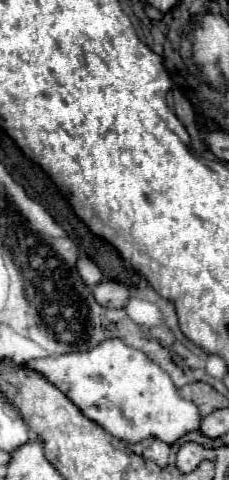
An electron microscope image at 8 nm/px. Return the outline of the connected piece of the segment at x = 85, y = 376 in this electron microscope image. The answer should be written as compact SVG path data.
M108 339L84 353L42 357L26 365L56 385L88 419L126 443L156 437L172 445L184 433L200 425L198 407L178 395L172 379L142 351L128 347L120 339Z

